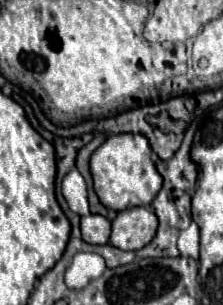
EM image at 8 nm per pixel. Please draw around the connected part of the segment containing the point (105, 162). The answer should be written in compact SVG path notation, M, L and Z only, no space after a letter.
M116 134L110 136L90 158L90 172L94 190L106 208L116 212L148 206L162 188L162 176L152 162L152 150L142 134Z

